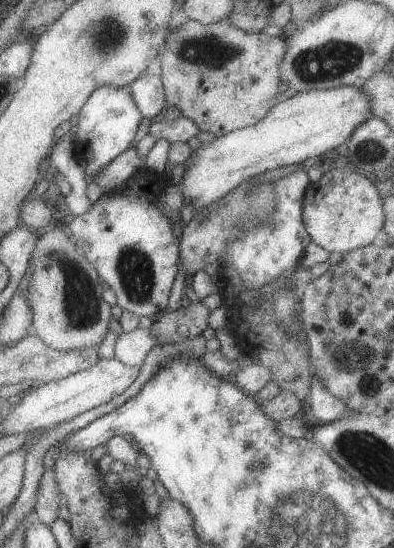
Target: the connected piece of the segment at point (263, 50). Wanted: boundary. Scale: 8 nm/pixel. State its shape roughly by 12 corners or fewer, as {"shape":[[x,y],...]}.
{"shape":[[170,31],[162,83],[202,135],[277,104],[283,36]]}

